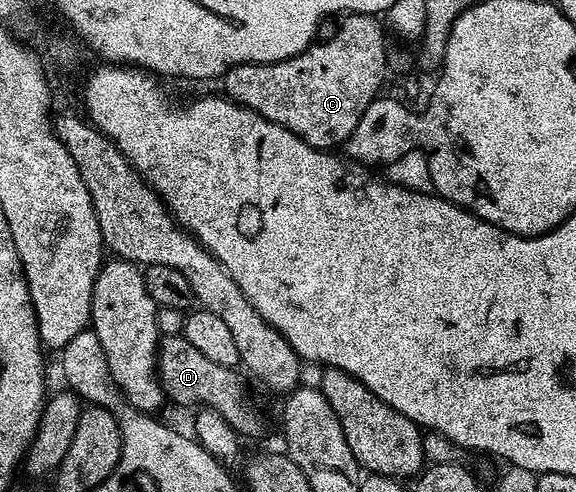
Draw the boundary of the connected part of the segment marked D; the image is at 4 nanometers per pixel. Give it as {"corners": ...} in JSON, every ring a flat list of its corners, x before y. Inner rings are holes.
{"corners":[[182,333,160,337,157,373,164,395,170,401,172,398,177,405,191,406,194,402,200,402,200,407,216,410,240,436,262,432,263,418,259,415,254,400,247,395,247,386,243,383,244,375,238,369,213,364,213,360,201,356,201,352,197,352,197,348,193,348,193,344,189,344]]}

